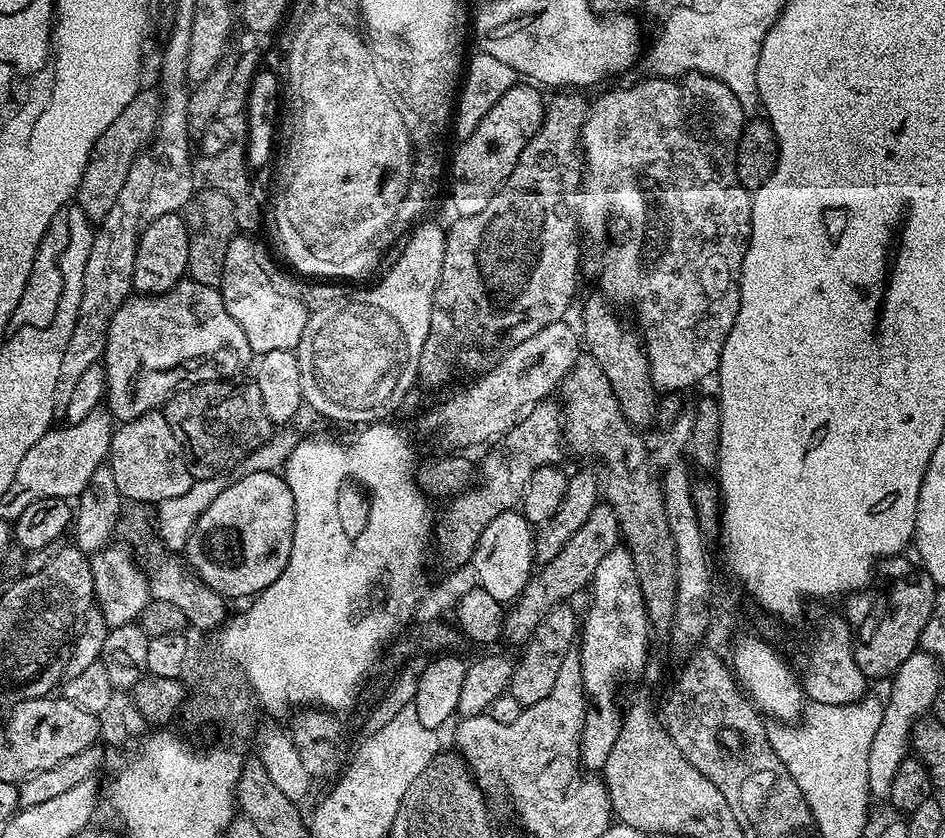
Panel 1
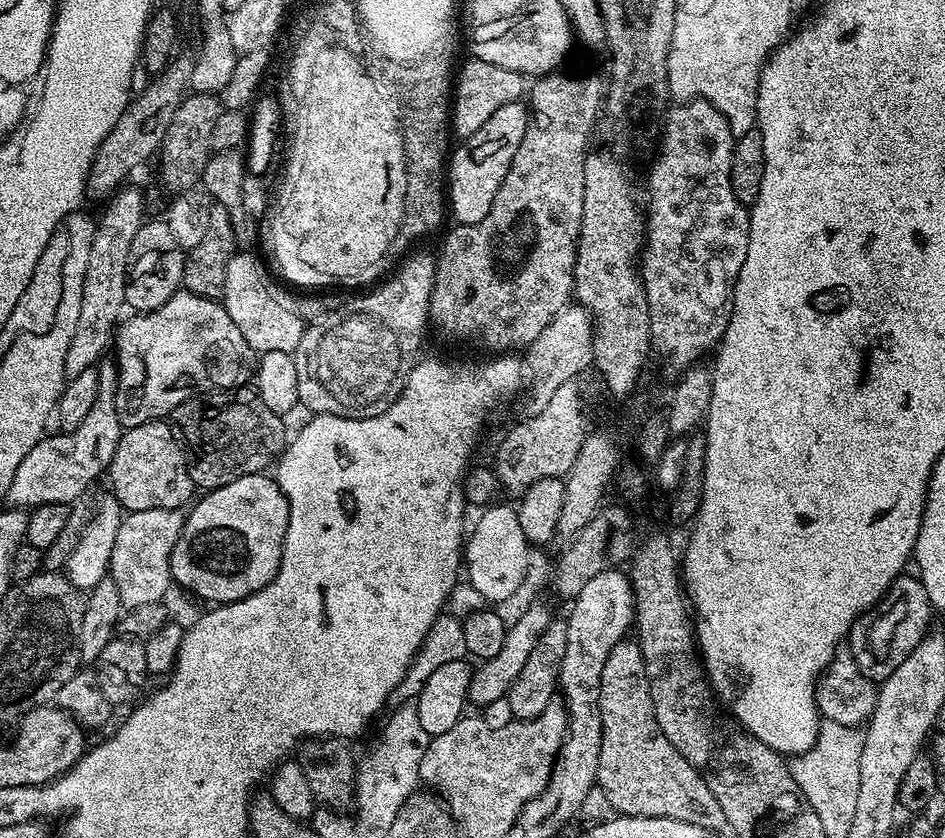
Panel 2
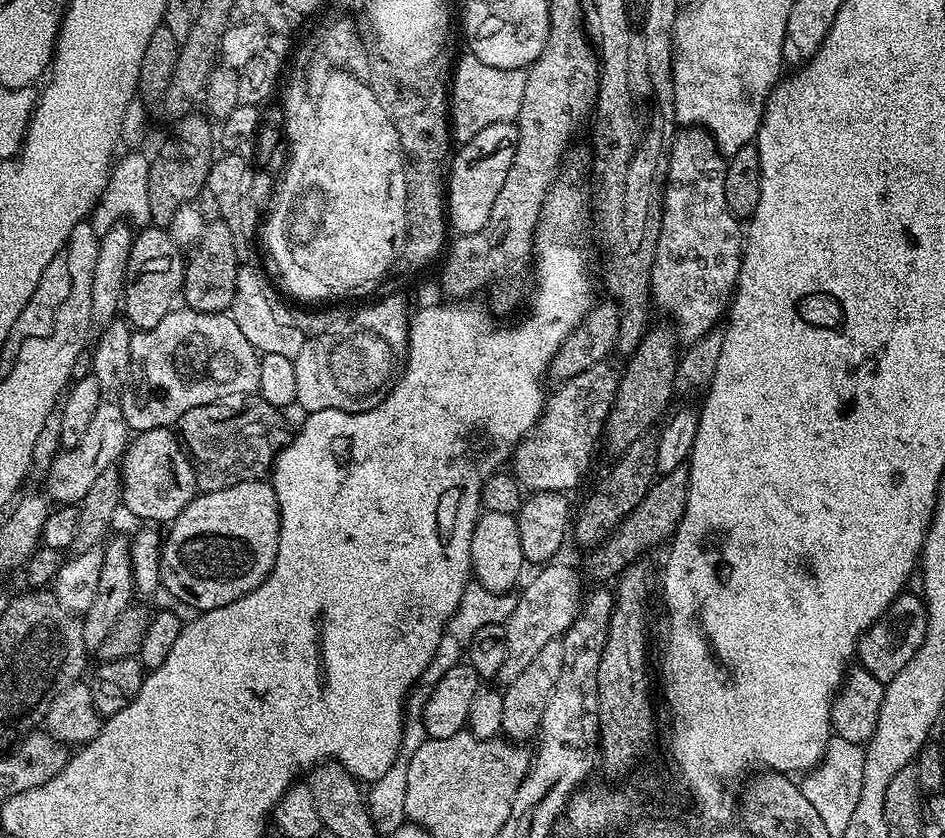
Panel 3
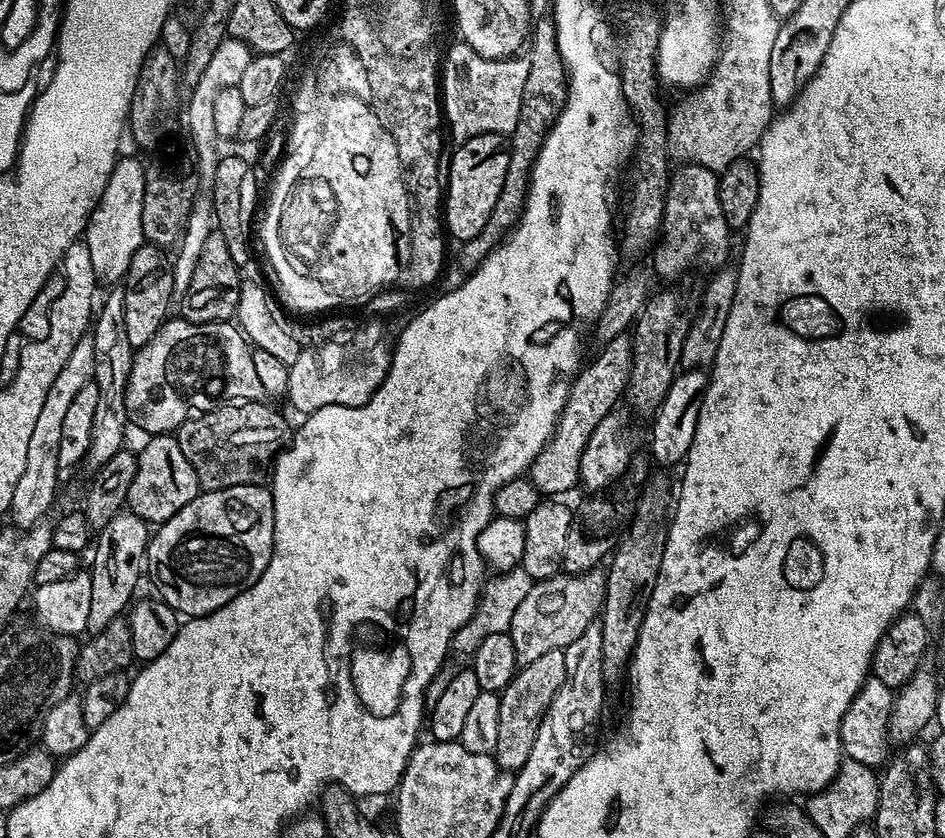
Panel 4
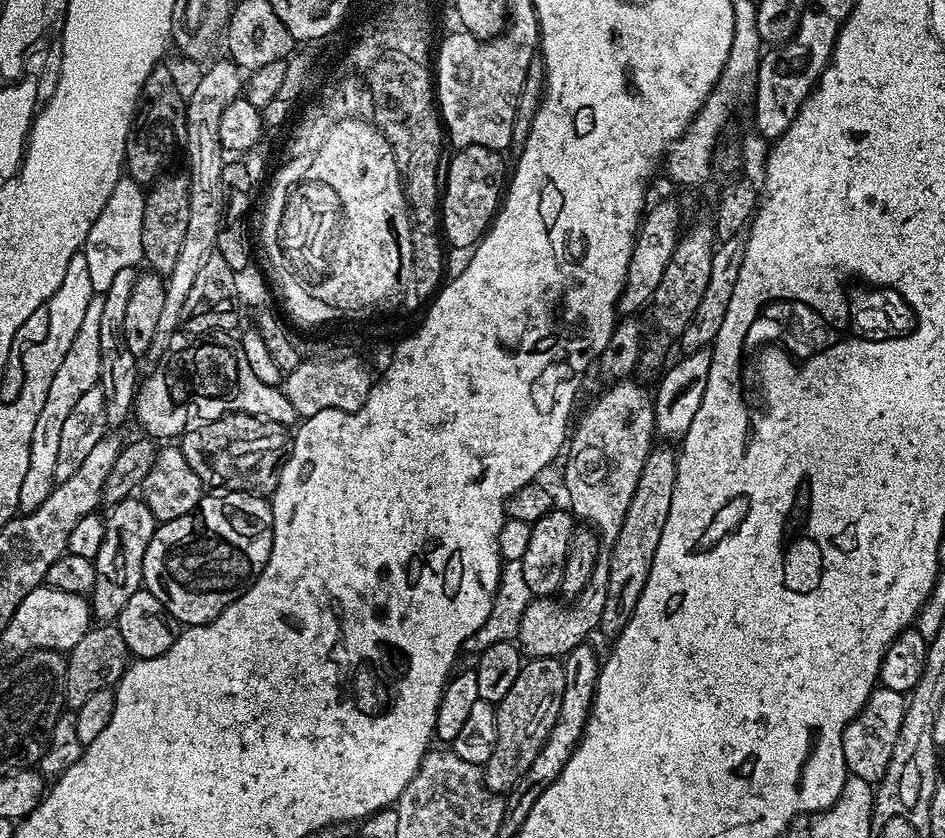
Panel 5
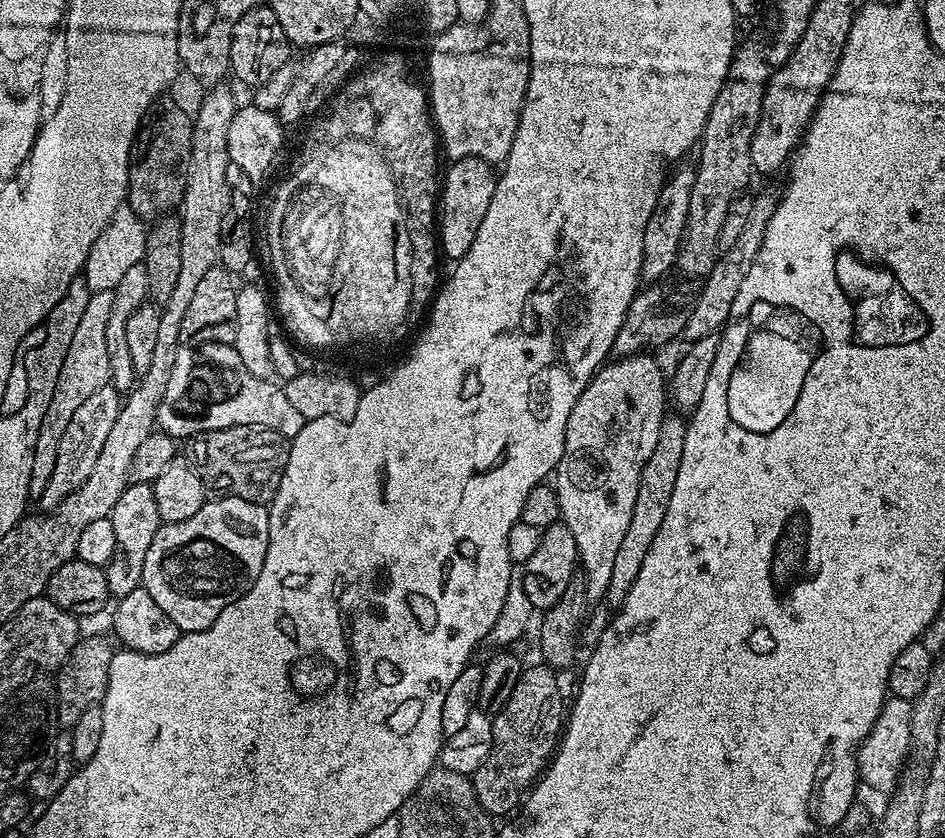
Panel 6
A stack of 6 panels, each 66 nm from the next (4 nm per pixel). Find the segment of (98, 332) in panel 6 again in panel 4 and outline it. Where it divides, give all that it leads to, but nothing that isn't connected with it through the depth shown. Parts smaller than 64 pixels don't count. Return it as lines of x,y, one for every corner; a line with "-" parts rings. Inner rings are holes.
86,335
74,346
73,353
66,361
66,366
58,373
54,386
50,386
50,394
46,394
45,405
39,412
38,422
34,425
34,434
30,434
30,446
26,450
26,470
22,470
22,478
18,478
18,486
14,488
10,520
15,527
23,530
32,528
45,519
44,515
52,508
56,500
56,487
60,484
62,469
58,466
58,442
62,442
62,422
66,419
66,410
70,402
78,395
82,386
94,380
94,342
91,335

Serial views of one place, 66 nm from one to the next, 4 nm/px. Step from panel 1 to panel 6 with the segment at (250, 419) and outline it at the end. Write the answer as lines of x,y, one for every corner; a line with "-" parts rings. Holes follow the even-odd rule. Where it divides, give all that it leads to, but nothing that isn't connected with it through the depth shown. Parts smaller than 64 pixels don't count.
234,426
200,432
187,441
187,459
198,478
213,493
246,498
246,502
267,505
282,482
288,461
289,441
269,428

